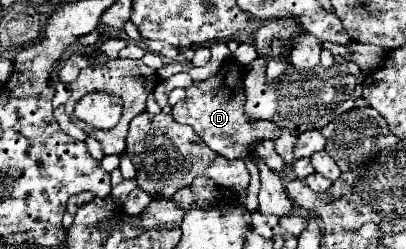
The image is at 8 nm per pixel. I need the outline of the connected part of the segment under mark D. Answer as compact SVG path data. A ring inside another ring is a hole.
M232 59L224 61L224 65L212 77L208 77L206 81L194 81L190 87L186 87L186 97L172 107L174 121L190 125L204 139L204 143L208 143L210 149L214 149L226 159L244 159L250 155L254 143L270 139L276 143L278 155L290 165L294 161L292 149L294 149L296 133L288 129L280 129L272 121L250 121L246 117L244 113L246 93L240 87L244 75L246 75L244 65Z

